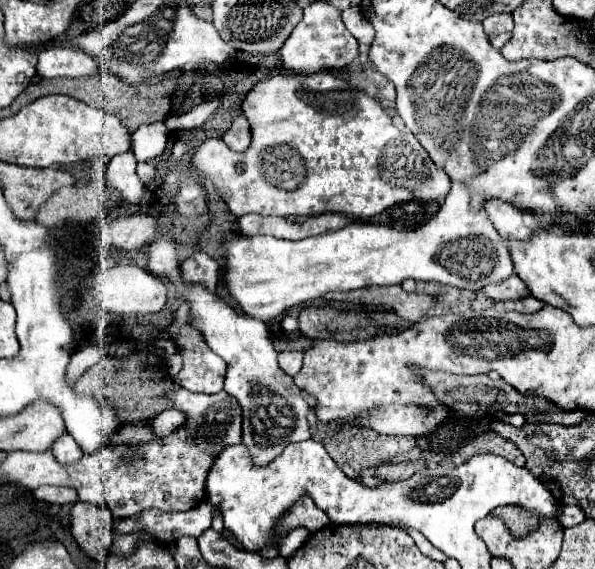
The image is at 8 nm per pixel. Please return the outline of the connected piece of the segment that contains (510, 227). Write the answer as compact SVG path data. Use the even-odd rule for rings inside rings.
M487 202L485 206L491 222L499 230L503 238L515 238L519 242L525 242L531 238L535 220L531 214L515 210L513 206L507 206L503 202Z

